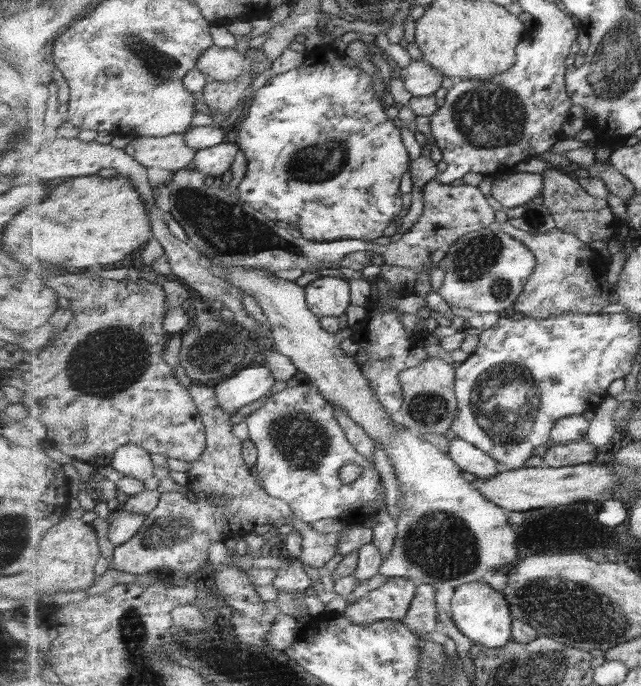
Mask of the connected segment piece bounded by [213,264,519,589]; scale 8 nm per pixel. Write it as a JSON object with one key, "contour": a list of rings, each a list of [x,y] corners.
{"contour":[[[214,265],[223,276],[245,294],[255,297],[268,316],[271,348],[287,355],[297,365],[303,378],[315,386],[334,406],[343,408],[361,428],[365,428],[377,444],[386,446],[401,481],[402,516],[397,519],[398,532],[393,552],[384,558],[379,574],[403,577],[417,585],[439,588],[445,582],[454,589],[483,580],[487,572],[497,572],[505,564],[517,562],[517,532],[507,520],[507,510],[491,502],[477,490],[474,481],[463,478],[459,467],[445,452],[425,442],[419,433],[399,424],[397,414],[387,413],[365,377],[361,364],[347,356],[336,334],[322,326],[320,317],[309,307],[305,287],[278,278],[271,271],[253,267]]]}

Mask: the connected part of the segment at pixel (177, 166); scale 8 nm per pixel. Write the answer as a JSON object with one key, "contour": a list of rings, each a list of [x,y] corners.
{"contour":[[[185,134],[132,137],[124,149],[148,169],[159,167],[174,173],[194,162],[197,152],[185,142]]]}

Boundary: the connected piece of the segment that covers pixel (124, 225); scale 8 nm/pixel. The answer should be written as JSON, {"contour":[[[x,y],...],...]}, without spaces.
{"contour":[[[93,173],[63,182],[53,190],[53,196],[49,196],[43,204],[25,206],[9,220],[9,224],[3,228],[3,238],[1,238],[1,248],[7,254],[2,255],[13,258],[15,263],[23,267],[29,265],[29,262],[35,262],[35,265],[37,262],[45,262],[71,272],[77,272],[77,268],[92,269],[125,260],[135,248],[139,248],[143,242],[149,242],[153,236],[151,214],[145,200],[137,194],[136,187],[127,176],[120,173],[117,177],[108,178]]]}

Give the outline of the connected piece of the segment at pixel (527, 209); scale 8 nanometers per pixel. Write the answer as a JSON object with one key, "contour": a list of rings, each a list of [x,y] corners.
{"contour":[[[533,200],[505,210],[509,221],[515,227],[531,232],[543,233],[557,228],[556,220],[551,211],[543,204],[535,204]]]}

